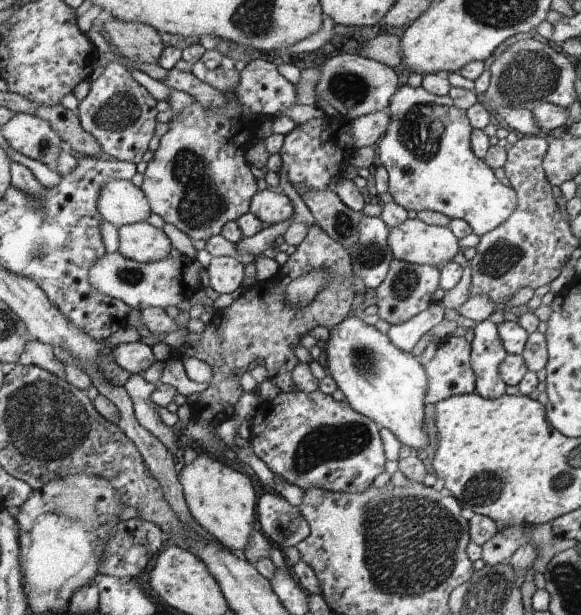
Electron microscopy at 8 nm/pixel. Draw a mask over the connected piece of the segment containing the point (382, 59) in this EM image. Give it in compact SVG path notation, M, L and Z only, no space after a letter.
M382 33L365 42L363 52L359 55L369 57L388 67L399 70L402 64L402 50L400 47L401 37L395 33Z

